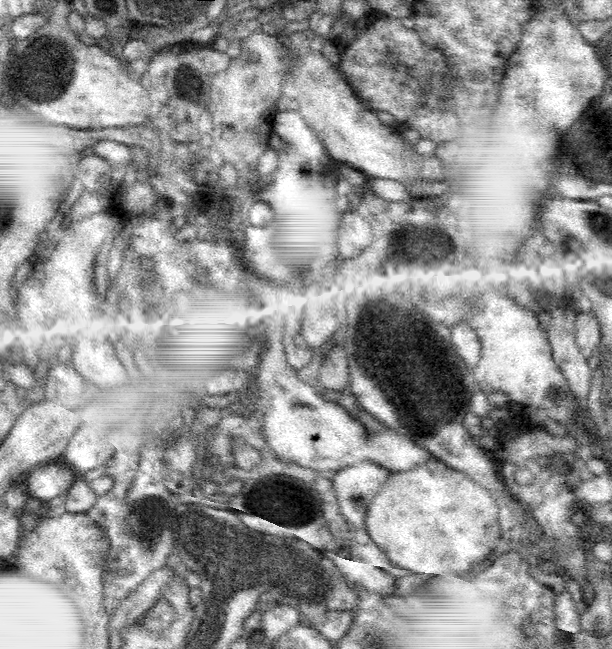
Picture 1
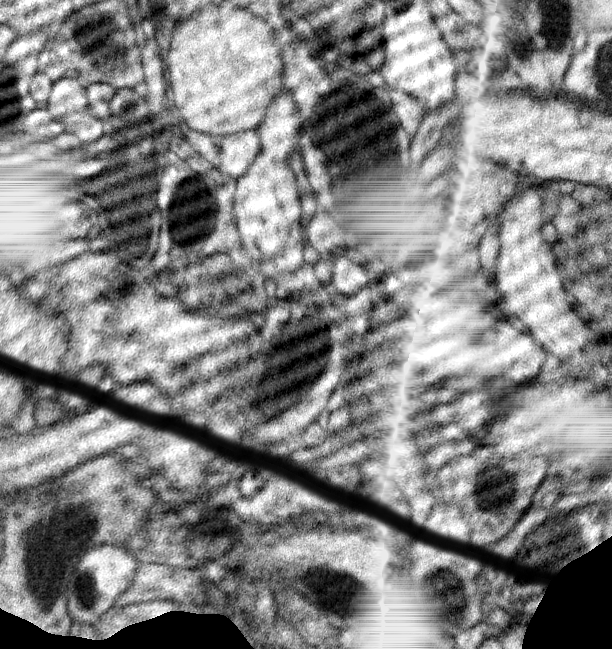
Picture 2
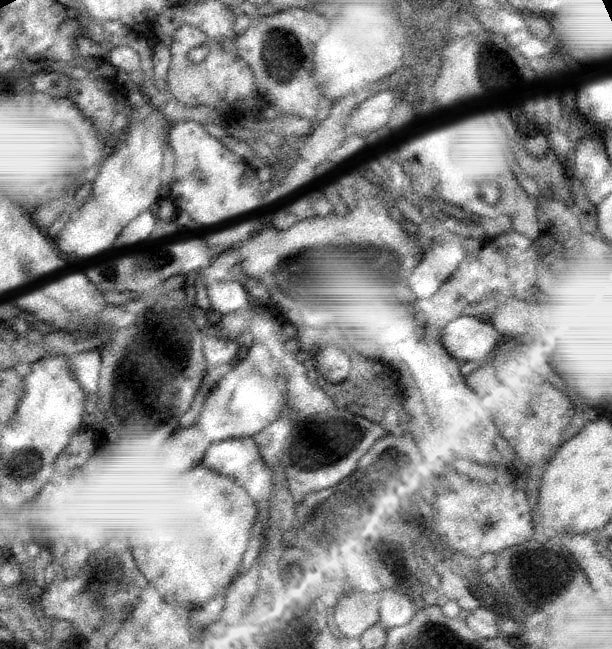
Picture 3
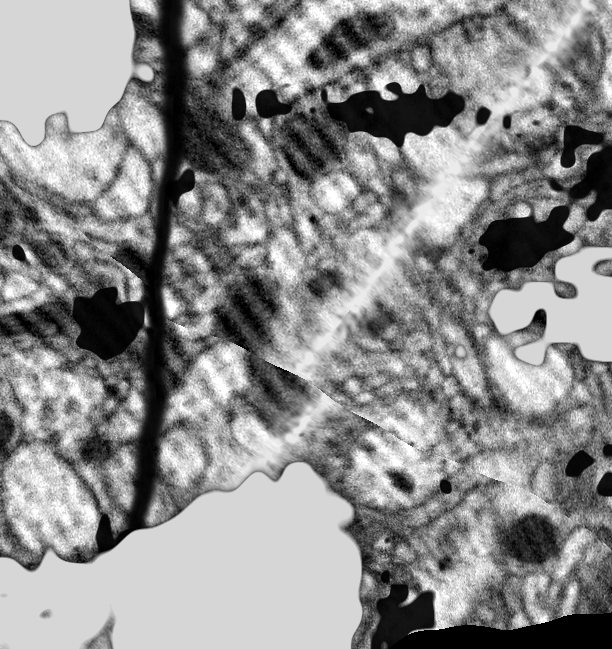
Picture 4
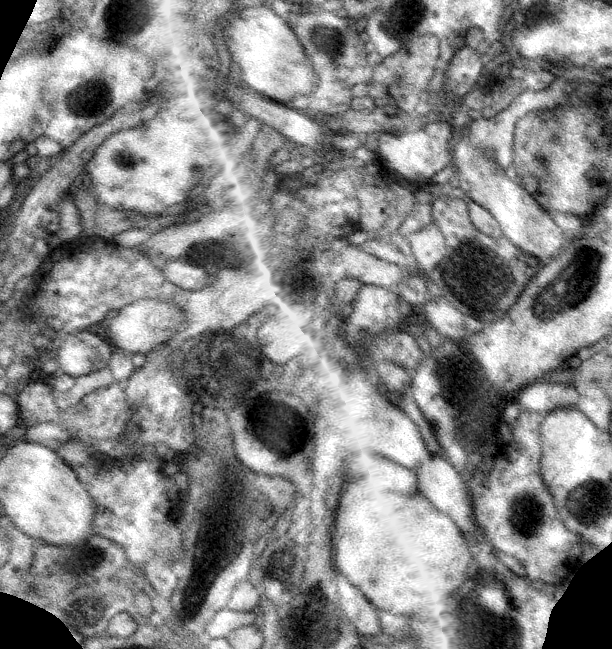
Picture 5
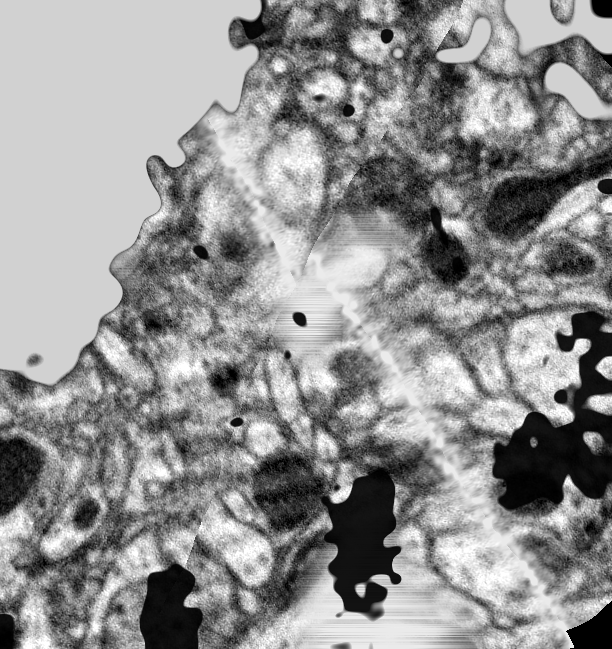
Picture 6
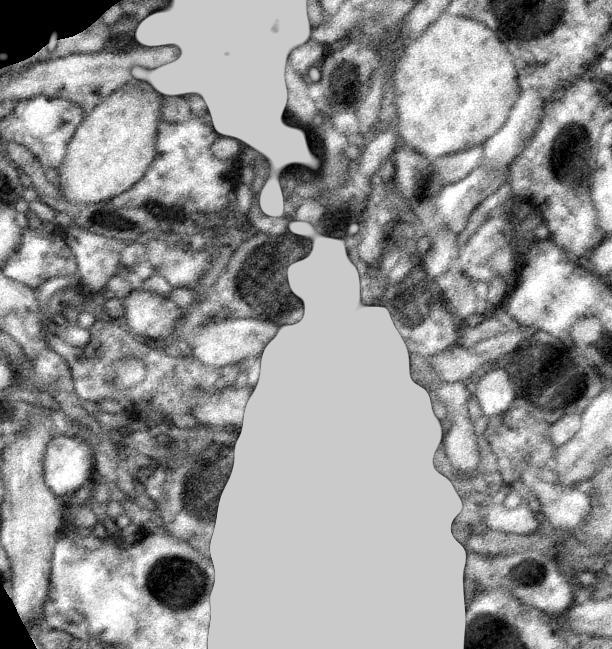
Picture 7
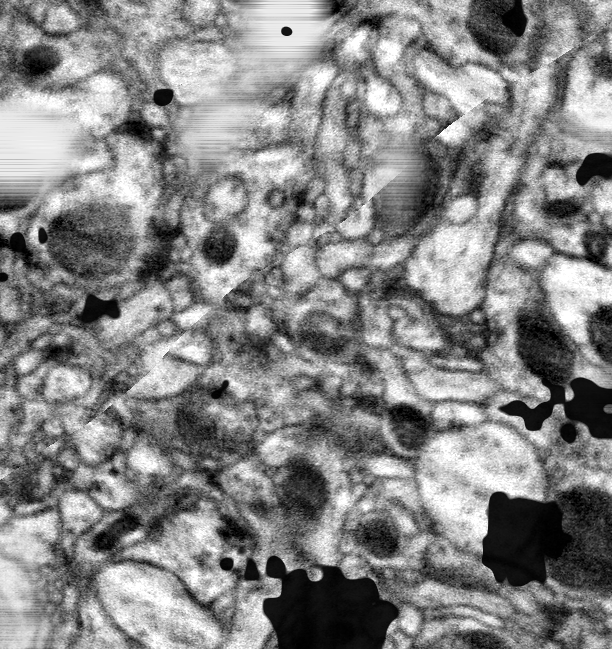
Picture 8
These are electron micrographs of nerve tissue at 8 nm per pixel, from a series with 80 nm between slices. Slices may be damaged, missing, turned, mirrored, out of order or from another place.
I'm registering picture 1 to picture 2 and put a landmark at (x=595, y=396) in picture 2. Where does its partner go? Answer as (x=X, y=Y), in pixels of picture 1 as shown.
(x=286, y=52)

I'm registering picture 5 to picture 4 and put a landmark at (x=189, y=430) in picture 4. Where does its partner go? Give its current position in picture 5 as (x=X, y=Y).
(x=164, y=321)

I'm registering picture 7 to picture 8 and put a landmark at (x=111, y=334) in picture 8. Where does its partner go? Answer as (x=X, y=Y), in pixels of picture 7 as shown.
(x=189, y=395)

